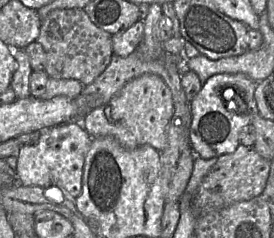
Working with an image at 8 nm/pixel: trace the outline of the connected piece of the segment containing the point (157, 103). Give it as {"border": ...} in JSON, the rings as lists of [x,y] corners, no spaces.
{"border":[[[147,73],[130,80],[106,104],[86,113],[81,125],[91,138],[111,137],[127,149],[146,144],[160,152],[167,144],[167,127],[172,115],[170,88],[159,75]]]}

